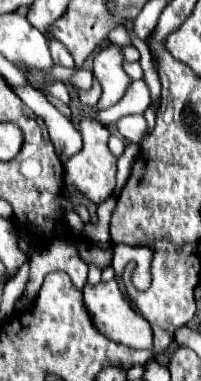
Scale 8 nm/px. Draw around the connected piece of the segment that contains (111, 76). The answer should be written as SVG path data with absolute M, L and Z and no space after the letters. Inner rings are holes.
M116 44L102 48L94 56L94 76L102 84L102 98L97 103L100 111L116 104L130 84L130 78L122 70L122 60L122 48Z

